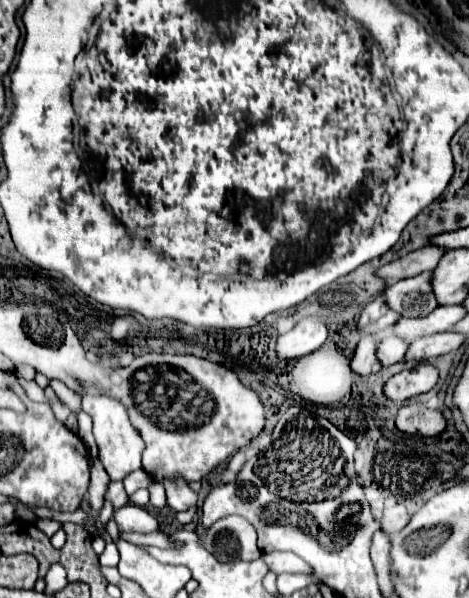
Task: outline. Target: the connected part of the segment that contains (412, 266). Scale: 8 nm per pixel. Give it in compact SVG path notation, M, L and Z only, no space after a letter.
M430 244L422 246L418 250L408 252L402 258L396 258L394 262L380 266L376 270L376 278L384 282L396 282L402 278L410 278L410 276L418 276L428 270L434 270L434 264L438 264L442 252L444 248L438 248L438 246L430 246Z

